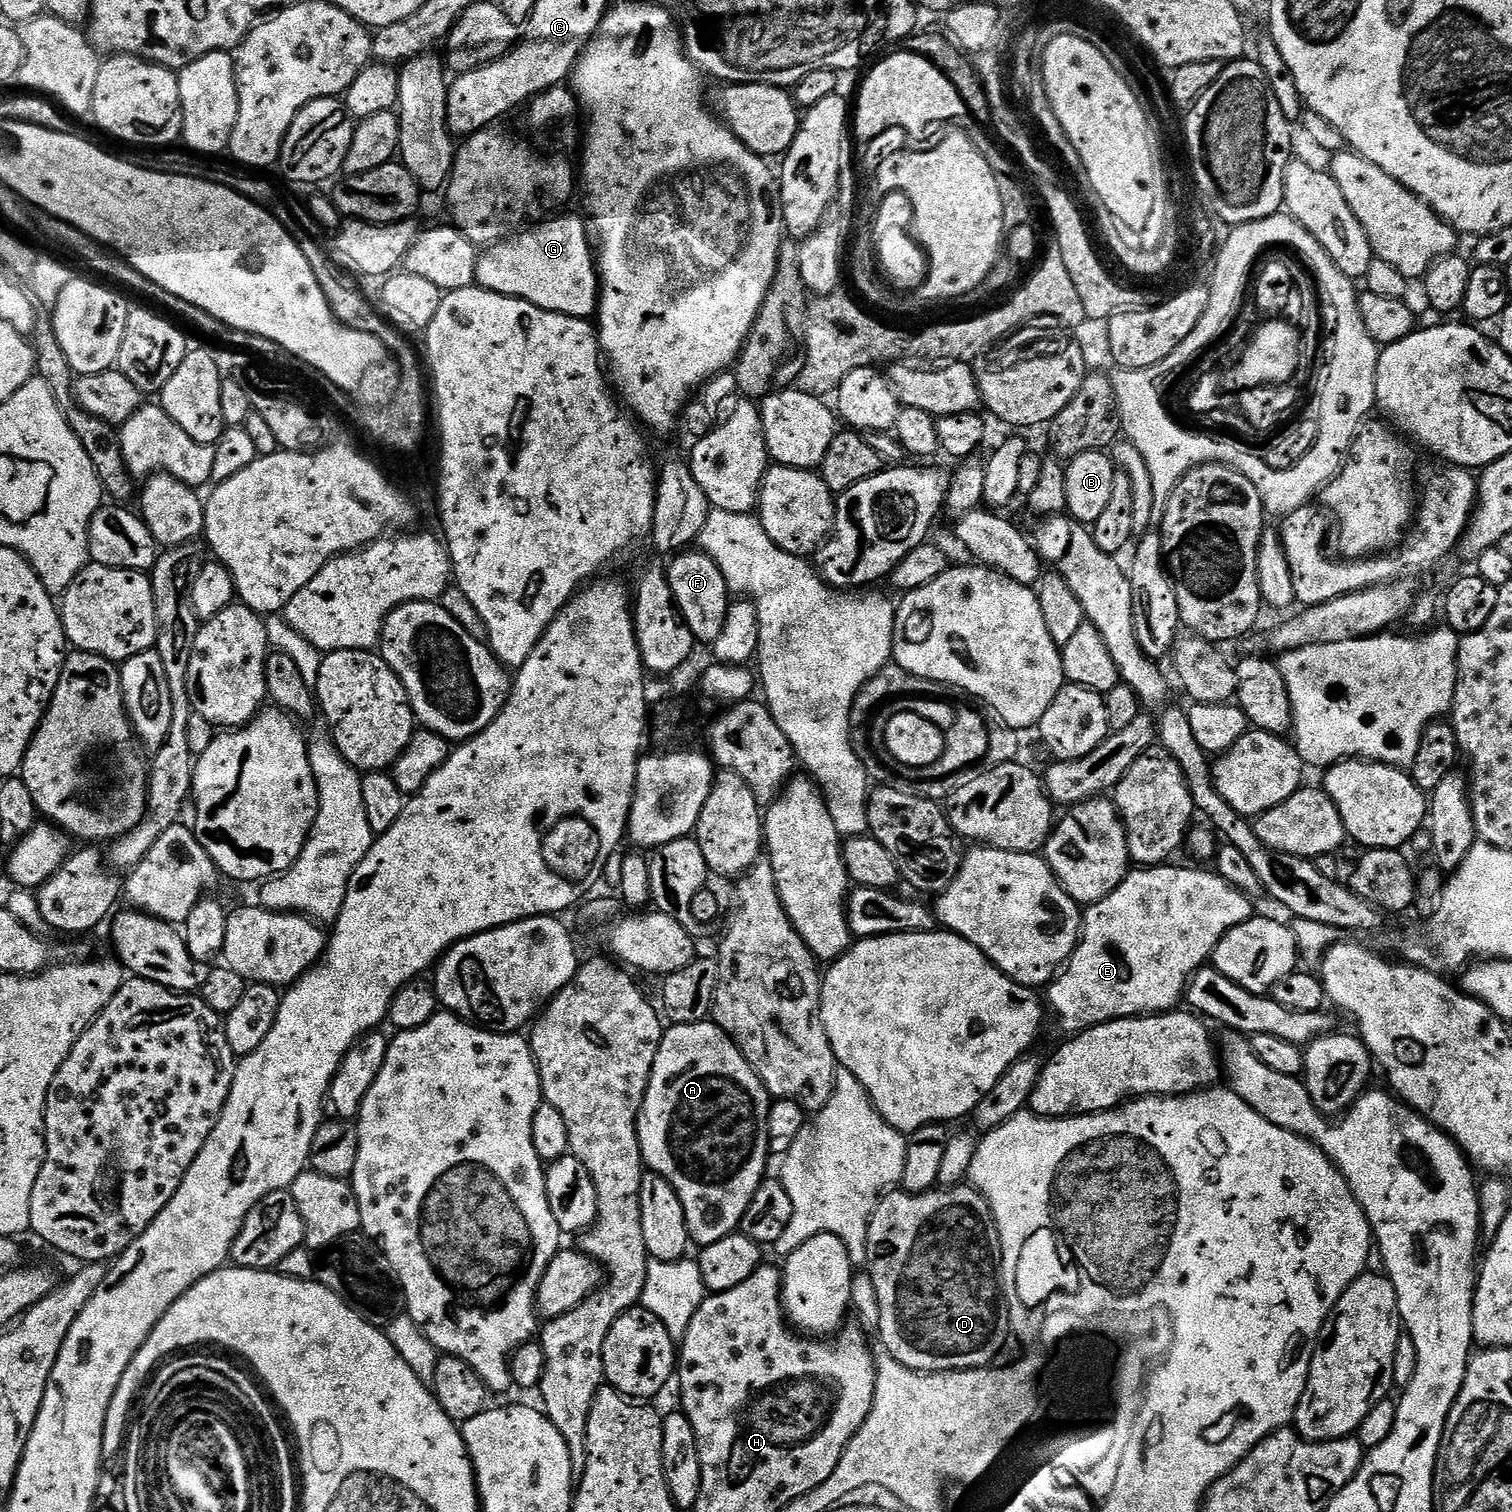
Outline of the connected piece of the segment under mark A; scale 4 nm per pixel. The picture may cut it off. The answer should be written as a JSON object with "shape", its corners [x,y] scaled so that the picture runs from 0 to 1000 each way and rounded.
{"shape":[[[474,677],[444,677],[440,682],[433,700],[426,730],[423,732],[423,763],[431,774],[446,784],[454,803],[458,823],[472,823],[489,813],[496,792],[499,792],[501,784],[507,780],[505,774],[509,768],[508,735],[510,733],[511,728],[503,711]]]}

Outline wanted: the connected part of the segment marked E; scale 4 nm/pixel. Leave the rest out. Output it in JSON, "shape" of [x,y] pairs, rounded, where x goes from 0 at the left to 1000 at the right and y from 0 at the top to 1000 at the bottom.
{"shape":[[[754,573],[747,576],[743,583],[732,593],[729,594],[726,598],[720,598],[716,603],[716,613],[714,614],[714,622],[712,624],[712,628],[709,629],[703,641],[698,644],[695,651],[692,651],[693,661],[692,659],[692,667],[698,674],[698,677],[704,684],[714,684],[723,680],[727,677],[731,677],[735,675],[745,675],[747,672],[761,672],[768,669],[774,669],[781,663],[784,658],[786,649],[793,640],[797,640],[802,634],[802,629],[806,626],[806,623],[813,614],[819,612],[821,610],[828,608],[829,601],[829,596],[823,590],[819,589],[813,583],[811,583],[804,576],[796,577],[794,574],[772,574],[775,573]]]}

